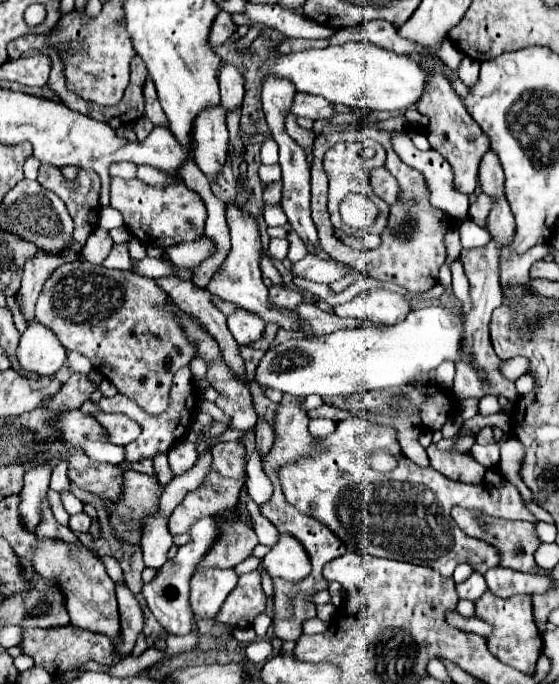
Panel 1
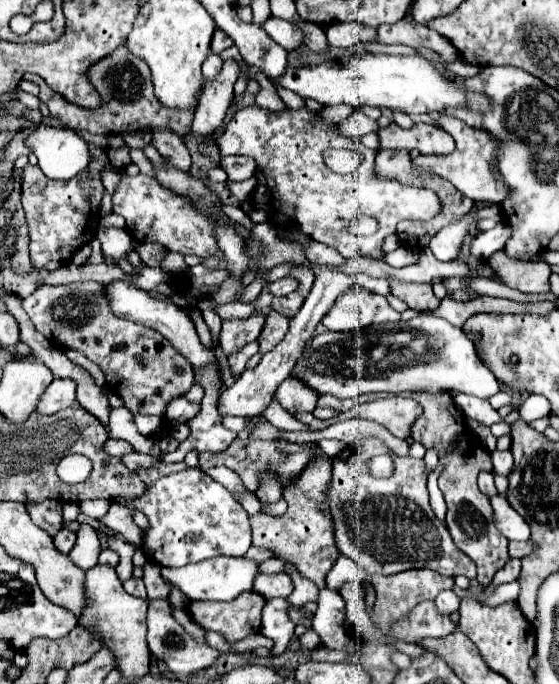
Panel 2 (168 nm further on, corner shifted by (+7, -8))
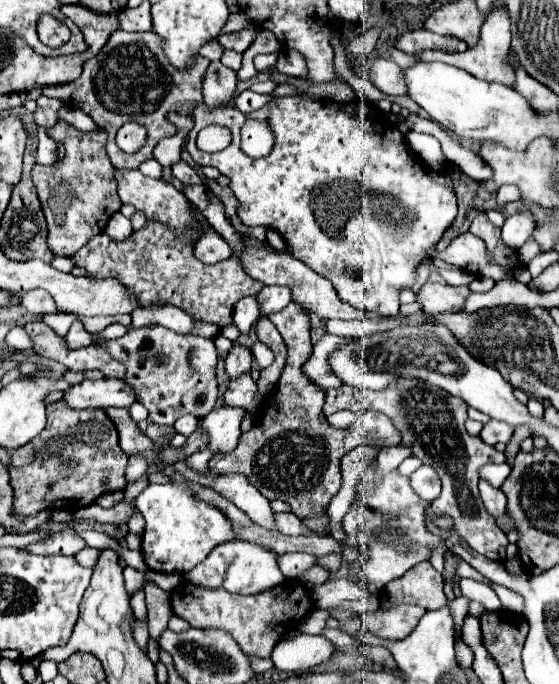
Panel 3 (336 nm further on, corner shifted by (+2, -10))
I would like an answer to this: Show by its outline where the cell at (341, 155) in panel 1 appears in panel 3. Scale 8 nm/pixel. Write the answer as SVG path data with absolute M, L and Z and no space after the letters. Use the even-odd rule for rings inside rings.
M285 96L285 98L275 98L271 104L267 104L265 108L259 108L251 114L243 114L239 112L237 108L233 106L223 106L223 108L217 108L217 110L209 110L205 104L197 106L195 112L193 112L193 120L195 120L195 126L193 130L189 132L187 136L187 152L191 154L191 158L199 164L199 166L213 166L217 168L223 176L227 176L231 180L229 188L233 190L233 194L237 196L239 200L239 218L243 220L243 224L247 226L265 226L265 228L271 228L271 230L277 230L283 240L287 242L287 246L291 246L291 252L293 256L297 256L299 260L303 260L305 264L309 264L317 274L325 276L327 280L331 280L333 288L337 290L337 296L339 300L355 306L355 308L361 308L365 312L375 312L377 316L397 316L399 314L399 290L403 288L409 288L409 284L415 284L415 278L417 278L417 262L421 258L427 256L427 248L435 246L441 238L441 234L445 232L447 226L451 226L451 222L455 220L457 216L457 198L455 194L445 188L445 186L439 186L435 182L431 182L431 178L427 176L427 166L425 162L407 146L407 140L399 134L397 126L393 120L389 120L373 102L367 100L367 104L359 98L355 102L327 102L327 100L315 100L315 102L309 102L301 96ZM247 118L255 118L259 122L267 122L271 128L273 128L273 134L275 134L275 144L271 148L271 152L263 158L251 158L247 156L243 150L241 150L241 126ZM209 124L219 124L219 126L225 126L231 130L233 134L233 140L231 144L221 150L221 152L215 152L215 154L207 154L203 150L197 148L195 140L197 140L197 134L201 128L209 126Z

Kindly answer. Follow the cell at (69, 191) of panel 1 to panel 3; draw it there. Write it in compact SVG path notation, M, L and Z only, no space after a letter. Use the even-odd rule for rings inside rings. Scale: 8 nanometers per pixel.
M57 122L49 132L49 138L63 142L65 156L51 166L35 164L31 178L37 188L39 202L47 220L47 246L55 256L73 256L93 236L101 234L109 218L119 212L121 200L117 196L115 166L105 152L105 130L81 132L67 122Z

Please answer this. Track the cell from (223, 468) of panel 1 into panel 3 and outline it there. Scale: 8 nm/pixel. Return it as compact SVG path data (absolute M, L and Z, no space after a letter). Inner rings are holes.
M289 302L283 310L269 316L269 320L281 332L287 344L287 364L277 382L275 394L269 398L271 404L265 404L261 410L261 420L255 426L241 434L235 452L227 456L213 456L209 460L209 470L213 474L245 474L249 482L267 498L267 500L285 500L291 504L291 512L297 518L313 516L317 510L329 506L329 500L339 492L341 480L341 458L345 452L359 444L369 444L371 440L381 440L385 446L399 444L399 430L391 424L389 416L383 412L365 412L357 426L351 428L333 428L323 416L323 392L315 388L305 374L301 372L303 362L311 354L309 342L309 314L301 304Z

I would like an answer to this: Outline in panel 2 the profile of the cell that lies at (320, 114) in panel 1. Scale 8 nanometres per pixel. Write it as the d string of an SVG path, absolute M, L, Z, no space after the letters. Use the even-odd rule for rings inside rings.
M278 86L276 92L278 92L278 96L282 98L282 102L284 102L288 108L292 108L292 110L300 110L300 108L304 108L304 98L300 98L298 94L294 94L292 90L286 90L286 88Z

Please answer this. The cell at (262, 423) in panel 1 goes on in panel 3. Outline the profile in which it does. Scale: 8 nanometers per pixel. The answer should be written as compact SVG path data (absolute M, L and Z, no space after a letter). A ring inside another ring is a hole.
M275 512L275 528L281 534L289 534L289 536L297 536L297 534L311 534L301 520L293 514L293 512Z

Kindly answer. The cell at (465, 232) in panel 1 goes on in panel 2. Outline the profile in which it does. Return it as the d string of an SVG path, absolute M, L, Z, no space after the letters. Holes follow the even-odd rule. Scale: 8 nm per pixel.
M500 222L500 224L496 224L496 228L486 230L482 234L476 234L474 240L472 240L472 246L470 246L472 256L478 258L478 260L490 258L490 254L504 250L510 236L512 236L512 230L506 222Z

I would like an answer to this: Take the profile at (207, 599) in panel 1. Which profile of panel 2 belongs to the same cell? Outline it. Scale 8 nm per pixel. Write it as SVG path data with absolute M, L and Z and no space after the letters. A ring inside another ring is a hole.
M218 556L210 560L202 560L198 564L188 564L182 568L160 568L160 576L166 582L174 582L174 586L186 594L190 600L234 600L242 592L252 590L256 576L260 574L258 562L246 556Z

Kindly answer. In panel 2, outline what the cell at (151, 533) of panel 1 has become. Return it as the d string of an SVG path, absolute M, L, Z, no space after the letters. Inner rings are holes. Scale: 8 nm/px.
M148 562L144 566L144 584L148 590L148 602L166 600L170 596L170 586L162 580L162 576L158 576L158 568L160 566L154 566L154 562Z

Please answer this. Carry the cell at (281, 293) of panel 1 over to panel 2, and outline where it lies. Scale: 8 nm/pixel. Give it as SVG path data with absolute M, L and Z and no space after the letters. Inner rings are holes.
M252 314L246 320L226 320L222 322L222 334L220 334L220 346L226 356L236 354L242 346L248 342L254 342L262 330L264 316Z

